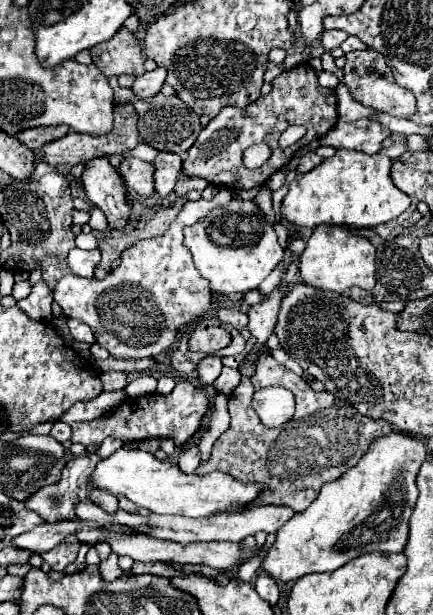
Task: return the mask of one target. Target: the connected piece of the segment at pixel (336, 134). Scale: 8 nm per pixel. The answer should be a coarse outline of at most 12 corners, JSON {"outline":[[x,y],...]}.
{"outline":[[370,119],[336,123],[320,145],[378,153],[390,135]]}

